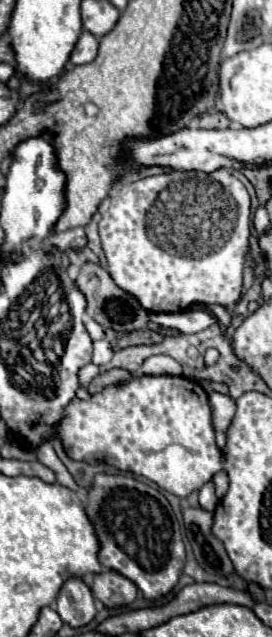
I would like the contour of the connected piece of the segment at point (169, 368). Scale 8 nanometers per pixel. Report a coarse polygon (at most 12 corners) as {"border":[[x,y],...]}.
{"border":[[153,355],[131,373],[137,375],[181,375],[177,361]]}

